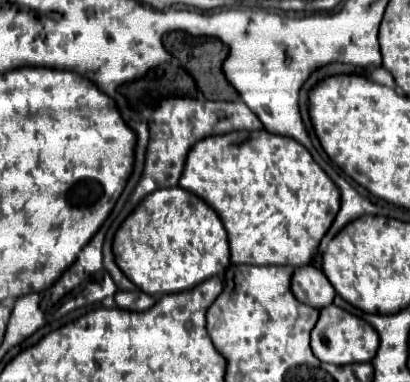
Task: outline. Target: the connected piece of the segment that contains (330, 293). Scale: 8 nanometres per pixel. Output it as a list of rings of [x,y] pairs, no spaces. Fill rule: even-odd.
[[[306,265],[306,267],[294,271],[292,293],[298,301],[302,301],[310,307],[316,307],[316,309],[330,305],[336,295],[336,291],[330,285],[330,281],[326,279],[326,275],[312,265]]]

